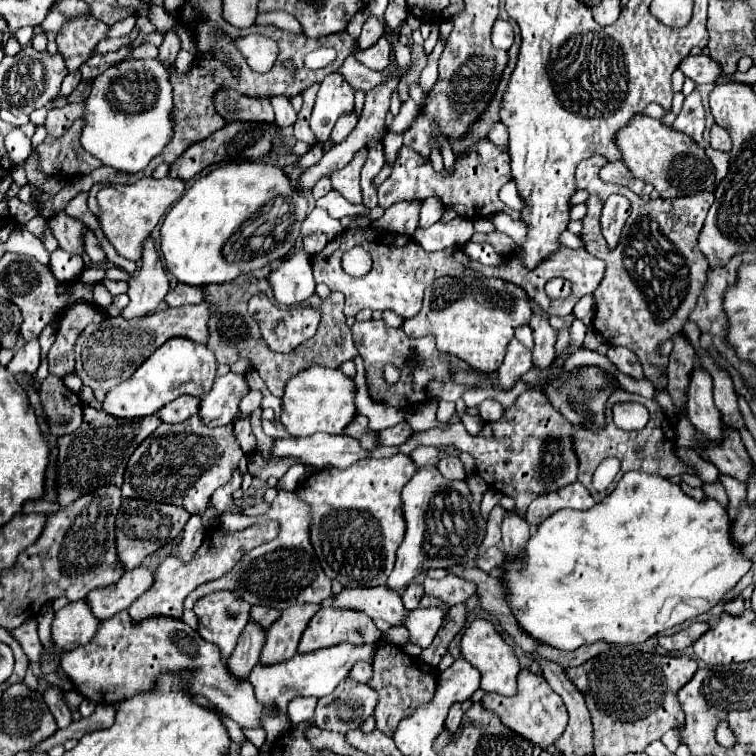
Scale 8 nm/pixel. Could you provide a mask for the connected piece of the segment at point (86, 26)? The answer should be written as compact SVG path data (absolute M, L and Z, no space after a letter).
M87 15L73 17L61 27L57 45L69 71L77 71L93 55L97 43L107 37L107 29L105 23Z

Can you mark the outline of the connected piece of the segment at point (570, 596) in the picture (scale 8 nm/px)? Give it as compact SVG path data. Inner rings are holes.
M631 471L621 477L615 491L607 495L589 510L561 509L547 517L537 531L531 535L531 539L525 545L523 555L517 561L505 559L501 565L503 569L503 583L505 583L505 595L509 599L509 609L513 609L513 615L517 619L517 625L533 639L537 639L543 645L561 649L561 651L573 651L581 645L591 645L597 641L605 641L609 645L631 645L631 643L643 643L649 637L683 623L687 619L693 619L705 611L709 611L747 571L749 571L749 559L743 557L741 549L729 545L729 515L727 511L715 501L707 499L703 503L697 503L689 495L681 491L679 485L671 483L665 477L659 475L647 475L641 471Z

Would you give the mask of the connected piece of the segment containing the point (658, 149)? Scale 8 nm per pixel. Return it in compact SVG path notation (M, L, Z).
M645 115L633 117L633 121L617 133L617 145L623 153L623 163L631 169L631 173L641 177L645 183L651 183L663 199L715 189L715 167L705 151L689 135L665 127L657 119Z

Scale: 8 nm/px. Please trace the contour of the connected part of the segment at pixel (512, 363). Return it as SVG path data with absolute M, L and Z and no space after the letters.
M511 339L509 345L507 345L507 355L505 355L505 361L501 365L501 369L497 371L499 377L501 377L501 387L503 391L509 391L517 379L529 371L531 365L531 351L521 345L517 339Z

